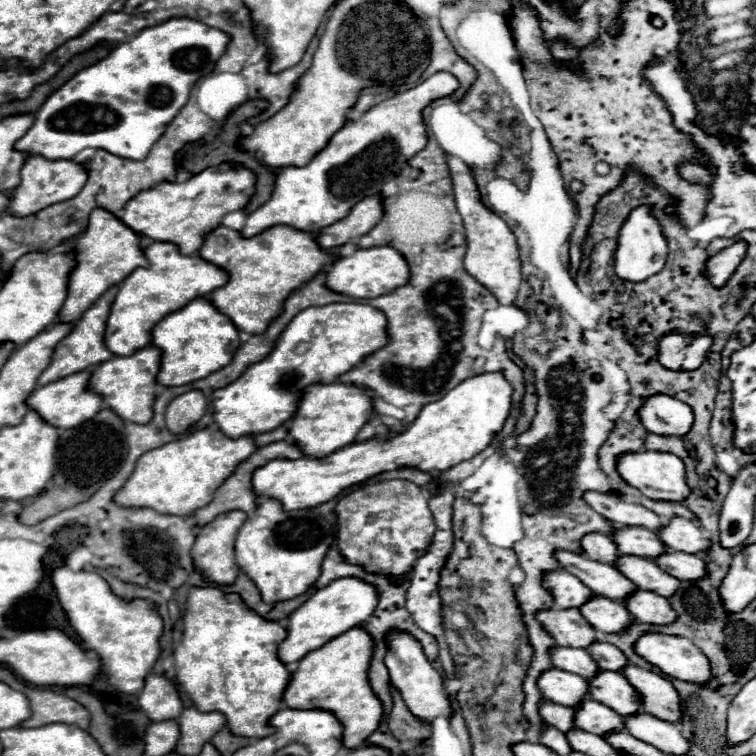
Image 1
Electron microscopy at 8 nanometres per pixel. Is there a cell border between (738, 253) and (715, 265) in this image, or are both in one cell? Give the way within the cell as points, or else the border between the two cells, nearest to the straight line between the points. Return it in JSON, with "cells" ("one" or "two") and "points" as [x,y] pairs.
{"cells":"one","points":[[726,260]]}

